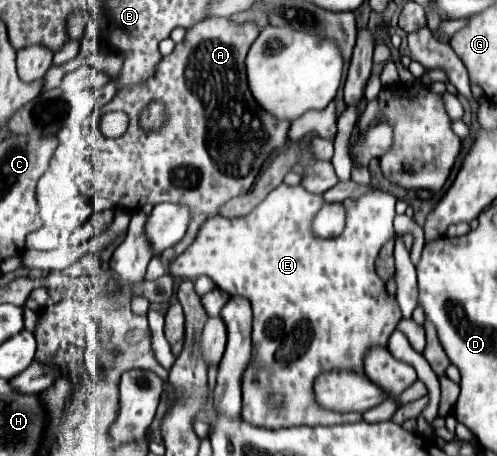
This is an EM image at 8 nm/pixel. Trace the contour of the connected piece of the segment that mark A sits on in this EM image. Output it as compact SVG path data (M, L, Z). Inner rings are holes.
M206 18L186 32L184 42L176 44L170 56L162 58L162 62L156 68L156 74L148 78L146 84L138 84L132 90L118 92L112 98L112 102L100 110L102 116L106 112L116 112L116 110L128 114L130 124L120 138L106 138L100 132L100 120L88 120L90 128L84 134L86 150L76 154L72 166L74 180L86 196L104 196L110 202L114 202L114 206L120 206L124 210L140 210L140 206L148 202L150 204L178 202L190 208L192 222L188 226L186 236L176 246L160 254L160 260L166 270L170 266L170 260L180 256L196 240L204 220L218 216L220 206L224 206L228 200L246 194L254 184L260 168L270 158L270 154L288 144L290 122L276 120L276 116L264 112L264 108L260 108L260 104L252 100L252 92L248 92L244 60L256 36L258 36L258 26L254 22L234 24L228 18ZM152 100L162 100L166 104L168 122L158 132L144 132L138 126L138 116L146 106L146 102Z

